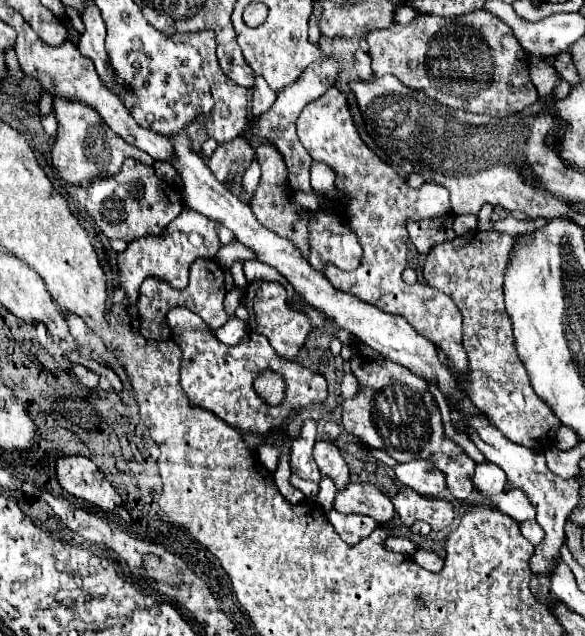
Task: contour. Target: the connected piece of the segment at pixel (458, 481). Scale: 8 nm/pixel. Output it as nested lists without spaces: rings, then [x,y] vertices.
[[[354,338],[350,368],[362,382],[362,392],[354,400],[344,400],[342,404],[342,424],[344,428],[358,436],[368,448],[378,448],[388,452],[398,462],[408,460],[428,460],[446,474],[446,484],[458,502],[464,502],[472,490],[472,476],[476,462],[444,432],[444,422],[434,396],[428,390],[428,382],[414,376],[404,366],[380,356],[368,348],[362,340]]]

